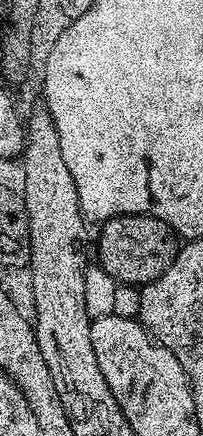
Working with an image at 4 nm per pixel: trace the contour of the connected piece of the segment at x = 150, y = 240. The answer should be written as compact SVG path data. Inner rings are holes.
M124 213L120 217L109 217L99 226L100 261L99 268L107 271L113 282L121 285L143 287L148 285L170 263L174 263L178 238L172 226L148 213Z

